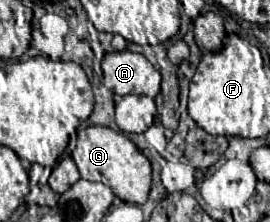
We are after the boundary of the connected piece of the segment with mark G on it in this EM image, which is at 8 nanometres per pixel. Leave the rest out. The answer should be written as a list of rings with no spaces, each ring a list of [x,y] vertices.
[[[105,126],[81,128],[77,134],[77,148],[73,152],[73,160],[83,180],[103,182],[121,200],[145,204],[151,190],[151,164],[125,134]]]

